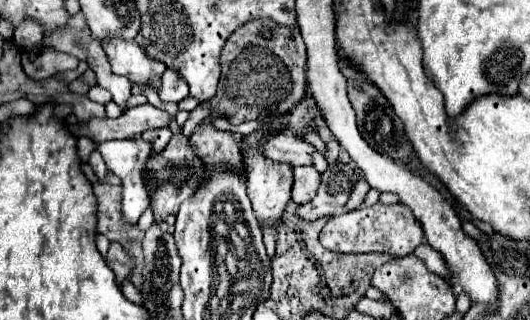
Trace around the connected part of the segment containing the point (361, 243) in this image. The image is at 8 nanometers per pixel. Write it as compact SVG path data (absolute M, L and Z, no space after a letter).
M373 205L349 211L339 217L331 217L321 233L321 245L337 253L391 253L393 257L405 257L415 247L423 245L423 227L413 219L411 209L405 205Z

